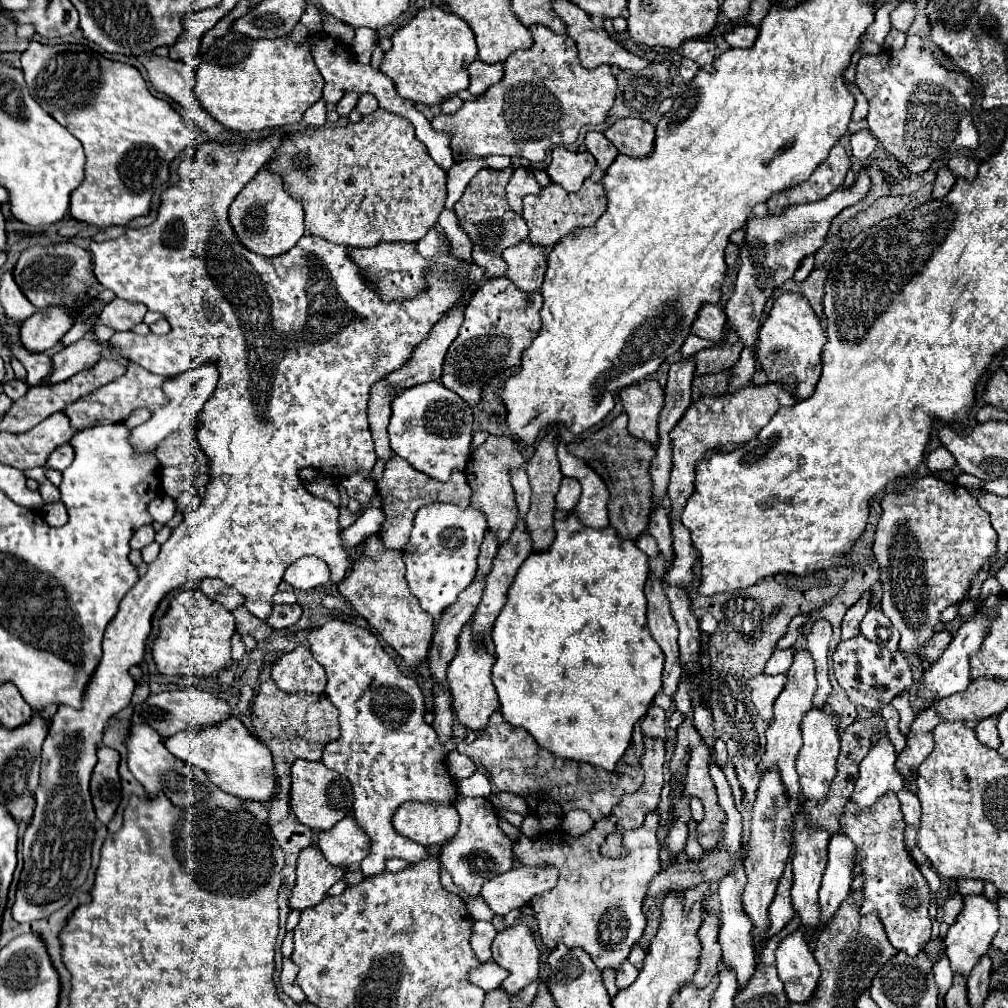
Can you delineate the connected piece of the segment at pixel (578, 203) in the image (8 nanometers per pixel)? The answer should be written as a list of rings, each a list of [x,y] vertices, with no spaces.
[[[585,179],[583,187],[575,193],[563,191],[563,187],[559,187],[557,183],[551,183],[549,187],[543,187],[537,195],[523,197],[523,219],[529,225],[529,243],[551,249],[563,237],[573,235],[579,229],[593,227],[595,221],[605,211],[605,205],[607,205],[607,197],[601,183]]]

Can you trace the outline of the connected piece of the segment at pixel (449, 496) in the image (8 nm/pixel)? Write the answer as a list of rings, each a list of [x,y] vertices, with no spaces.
[[[391,455],[391,459],[385,463],[383,477],[377,481],[377,493],[381,497],[381,509],[385,513],[385,521],[383,521],[383,527],[379,531],[379,537],[383,539],[385,547],[399,549],[399,551],[407,545],[407,539],[409,539],[409,533],[411,533],[409,531],[411,523],[415,519],[415,513],[423,505],[453,503],[453,505],[459,505],[459,507],[469,507],[469,497],[471,497],[471,489],[467,485],[465,473],[455,471],[447,483],[441,483],[441,481],[435,481],[435,479],[419,473],[417,469],[413,469],[399,455]]]

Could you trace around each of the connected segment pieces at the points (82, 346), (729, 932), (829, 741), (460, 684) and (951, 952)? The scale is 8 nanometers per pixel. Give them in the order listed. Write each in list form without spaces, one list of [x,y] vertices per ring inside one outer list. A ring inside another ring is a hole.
[[[89,331],[77,343],[71,343],[65,351],[59,351],[57,355],[53,355],[53,359],[51,359],[53,369],[51,369],[49,377],[45,379],[45,383],[53,385],[59,381],[67,381],[75,373],[83,371],[85,365],[95,365],[101,359],[99,357],[101,349],[103,349],[103,345],[97,343],[93,333]]]
[[[737,861],[735,869],[719,881],[717,893],[719,893],[719,899],[721,899],[721,913],[723,913],[721,929],[719,929],[719,945],[723,949],[723,961],[727,963],[727,967],[735,969],[741,987],[747,985],[747,981],[755,973],[755,965],[757,965],[755,949],[753,949],[753,937],[751,937],[751,921],[745,915],[743,905],[741,905],[743,889],[745,889],[745,871],[743,871],[741,861]]]
[[[811,709],[801,723],[801,735],[803,735],[803,747],[799,749],[795,767],[799,773],[799,783],[801,783],[801,795],[809,801],[823,801],[829,785],[835,777],[835,761],[839,755],[839,733],[837,733],[837,717],[821,711],[821,709]]]
[[[469,621],[459,635],[459,651],[447,667],[447,683],[453,695],[453,709],[457,713],[459,723],[473,731],[481,731],[487,725],[489,715],[499,709],[499,699],[491,683],[491,669],[495,665],[495,657],[489,653],[487,647],[483,651],[475,651],[471,639],[475,639],[475,631],[471,631],[471,621]]]
[[[967,895],[963,899],[965,899],[965,907],[947,931],[945,949],[947,949],[947,957],[951,961],[953,973],[967,977],[971,973],[971,969],[979,963],[979,959],[987,953],[987,949],[999,929],[999,919],[997,919],[997,903],[989,901],[985,895]]]

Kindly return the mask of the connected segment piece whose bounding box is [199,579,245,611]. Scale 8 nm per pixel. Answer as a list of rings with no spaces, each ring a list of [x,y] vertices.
[[[203,579],[203,581],[199,583],[199,589],[203,591],[203,595],[207,595],[209,599],[213,599],[215,603],[223,605],[223,607],[229,609],[229,611],[233,611],[235,607],[243,605],[243,601],[245,601],[239,591],[227,587],[227,585],[225,585],[223,581],[219,581],[219,579]]]

